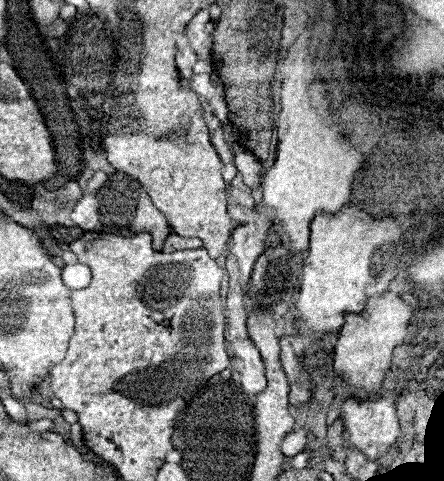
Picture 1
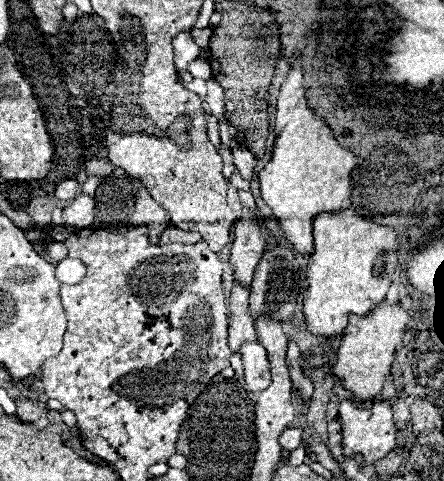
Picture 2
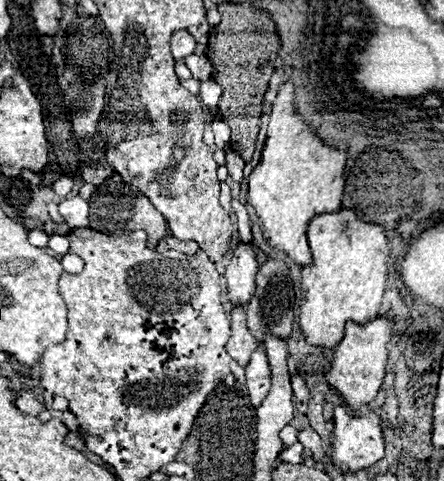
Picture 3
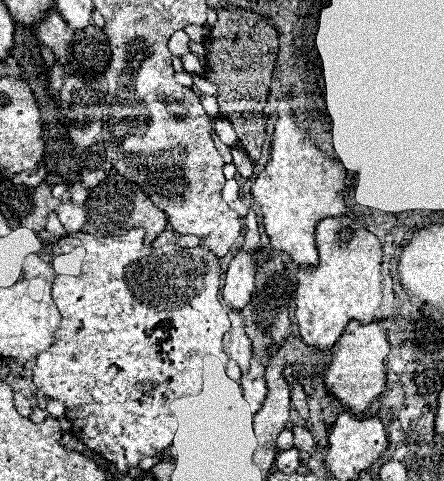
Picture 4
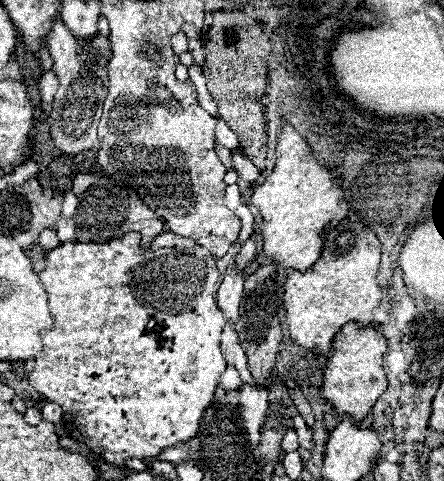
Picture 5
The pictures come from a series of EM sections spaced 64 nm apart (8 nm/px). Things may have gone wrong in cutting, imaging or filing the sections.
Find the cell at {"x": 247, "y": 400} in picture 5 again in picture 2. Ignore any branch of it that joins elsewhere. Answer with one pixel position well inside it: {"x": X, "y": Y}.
{"x": 256, "y": 362}

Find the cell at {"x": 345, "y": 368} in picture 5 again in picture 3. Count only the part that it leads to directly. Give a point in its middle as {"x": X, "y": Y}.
{"x": 360, "y": 360}

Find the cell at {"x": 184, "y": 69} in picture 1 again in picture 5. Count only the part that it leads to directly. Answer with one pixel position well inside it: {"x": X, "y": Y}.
{"x": 180, "y": 41}

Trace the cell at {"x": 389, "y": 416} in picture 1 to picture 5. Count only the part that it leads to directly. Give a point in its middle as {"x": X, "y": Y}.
{"x": 349, "y": 453}

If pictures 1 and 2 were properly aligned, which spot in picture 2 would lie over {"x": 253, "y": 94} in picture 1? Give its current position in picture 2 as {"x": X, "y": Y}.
{"x": 251, "y": 96}

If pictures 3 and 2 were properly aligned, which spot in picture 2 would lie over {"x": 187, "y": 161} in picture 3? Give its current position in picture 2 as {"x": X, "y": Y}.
{"x": 190, "y": 155}

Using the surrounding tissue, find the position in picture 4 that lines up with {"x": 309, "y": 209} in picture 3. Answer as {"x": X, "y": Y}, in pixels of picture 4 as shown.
{"x": 316, "y": 210}

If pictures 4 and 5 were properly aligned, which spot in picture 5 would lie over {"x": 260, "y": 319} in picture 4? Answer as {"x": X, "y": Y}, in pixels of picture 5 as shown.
{"x": 254, "y": 317}

